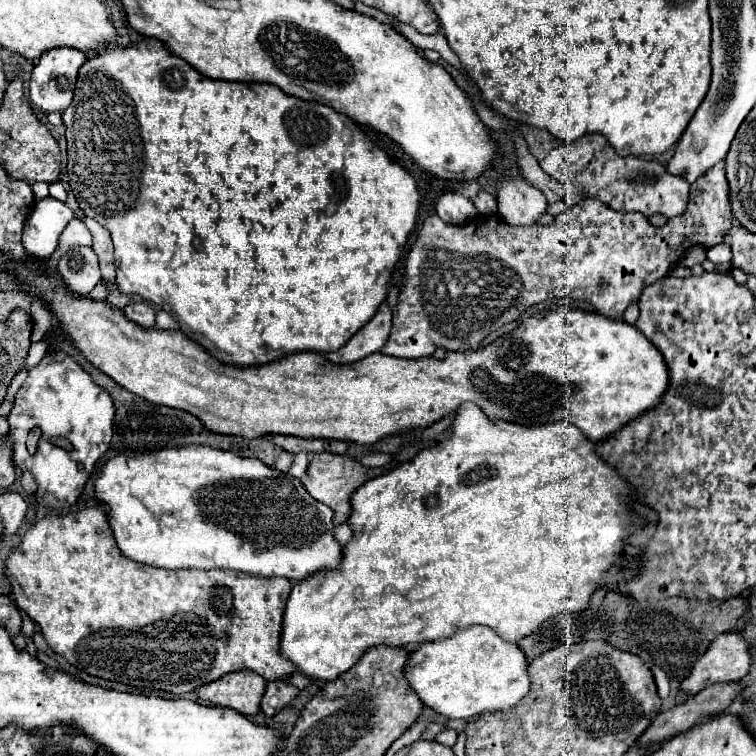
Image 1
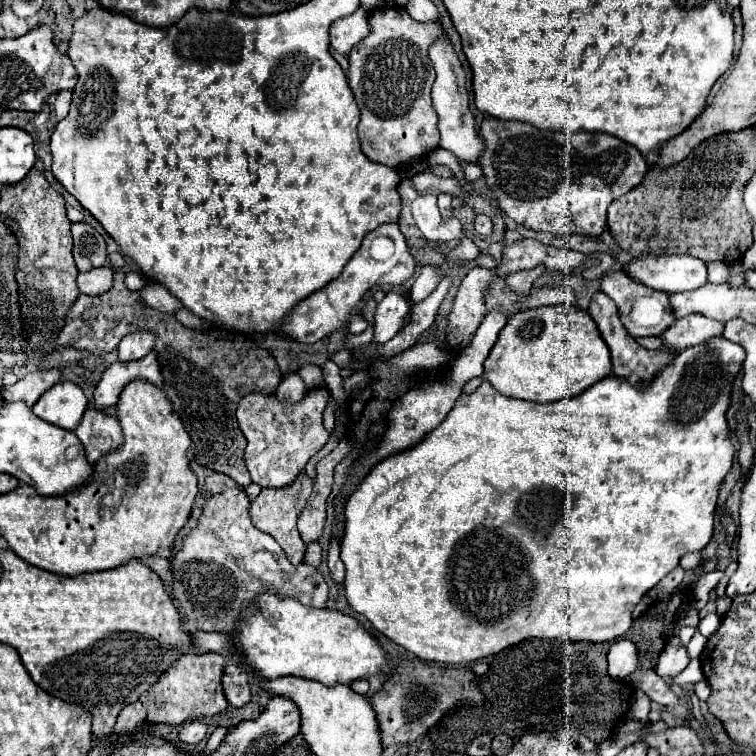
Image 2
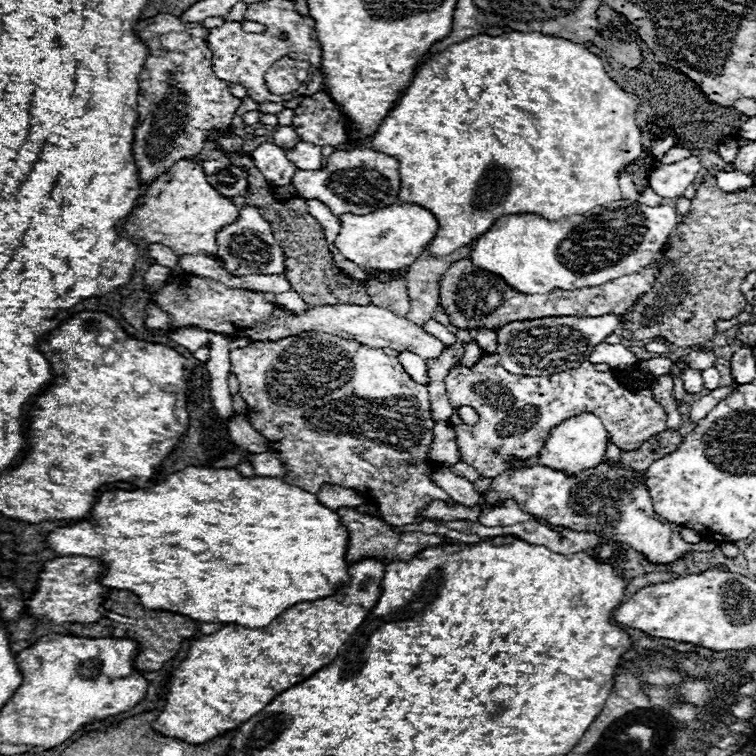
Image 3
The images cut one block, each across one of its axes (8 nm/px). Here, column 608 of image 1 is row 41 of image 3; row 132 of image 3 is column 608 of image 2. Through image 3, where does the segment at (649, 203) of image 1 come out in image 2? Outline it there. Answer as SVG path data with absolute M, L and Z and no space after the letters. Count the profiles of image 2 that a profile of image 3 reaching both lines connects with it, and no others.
M484 118L484 122L480 124L480 136L484 140L484 150L478 162L482 166L486 184L496 192L498 206L512 220L516 220L516 224L536 232L548 232L566 238L600 236L606 226L608 206L616 198L636 188L646 174L646 162L634 146L602 132L570 134L560 130L538 130L528 122L504 122L498 118Z

